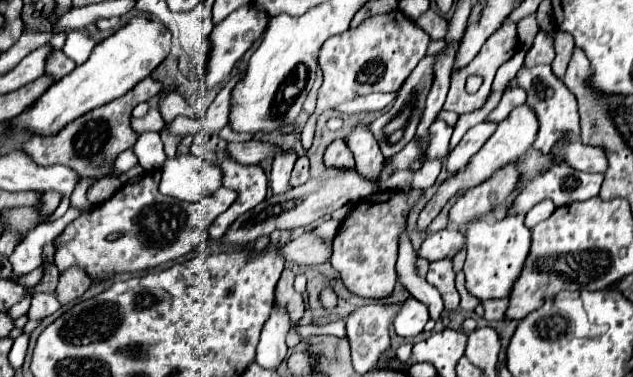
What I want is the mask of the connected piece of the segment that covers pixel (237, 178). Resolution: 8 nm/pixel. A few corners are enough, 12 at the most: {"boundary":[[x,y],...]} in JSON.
{"boundary":[[223,160],[223,186],[237,200],[209,226],[219,240],[247,210],[265,200],[261,166]]}

